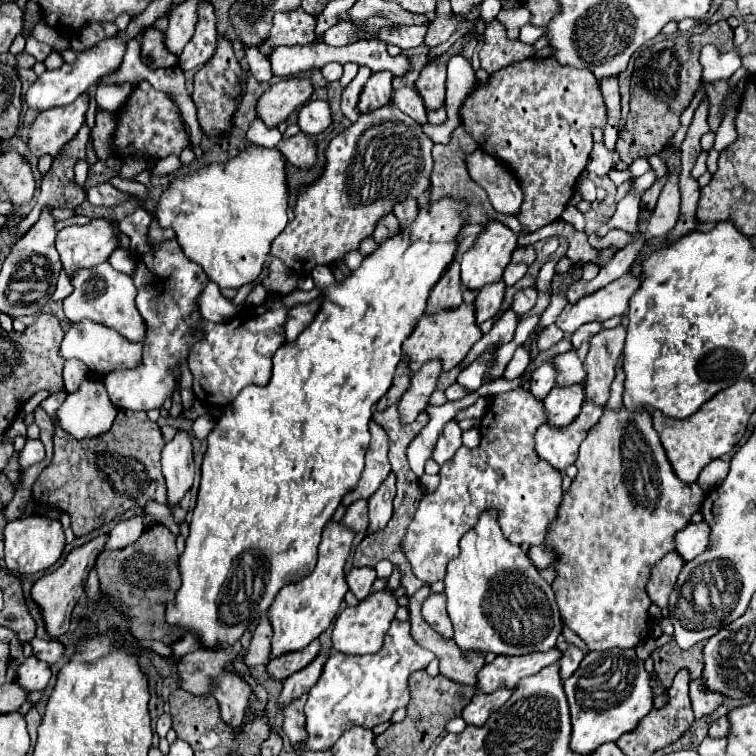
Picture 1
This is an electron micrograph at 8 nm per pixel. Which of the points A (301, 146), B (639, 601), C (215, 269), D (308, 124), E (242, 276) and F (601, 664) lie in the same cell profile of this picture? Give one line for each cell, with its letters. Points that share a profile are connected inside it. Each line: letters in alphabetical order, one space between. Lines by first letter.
A
B
C E
D
F

